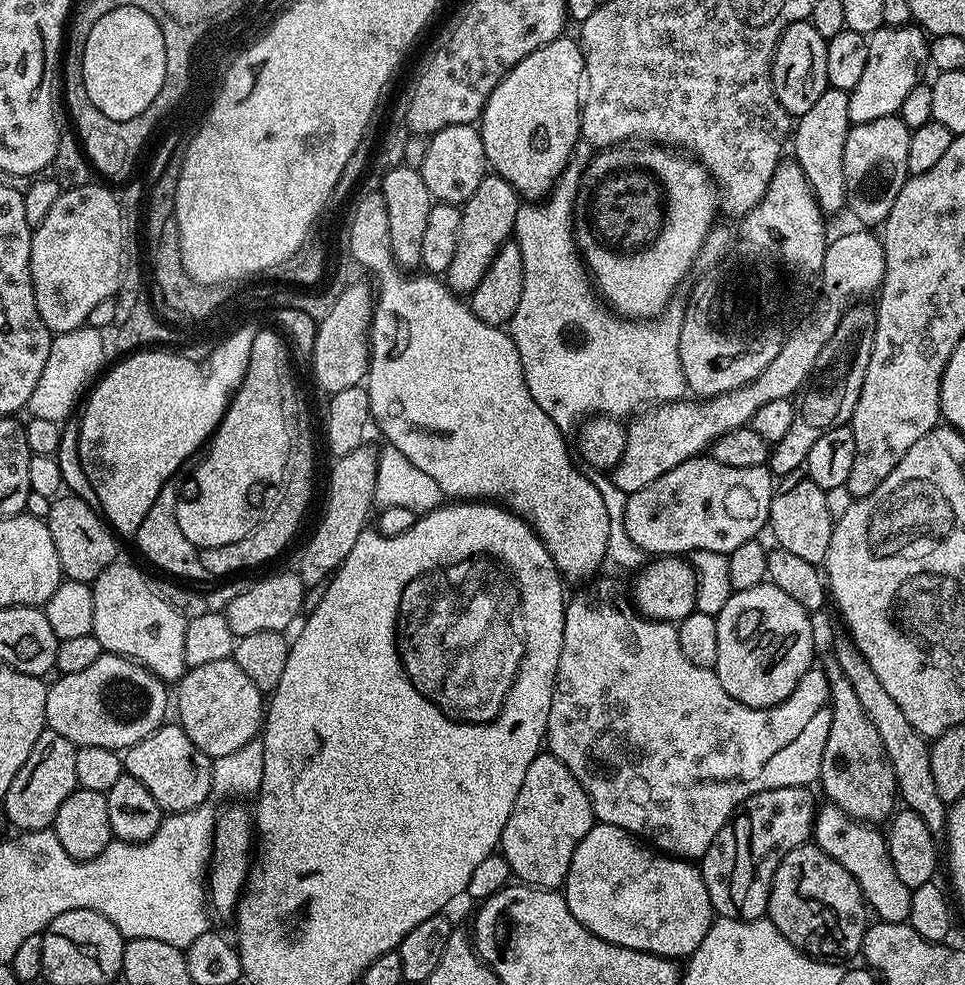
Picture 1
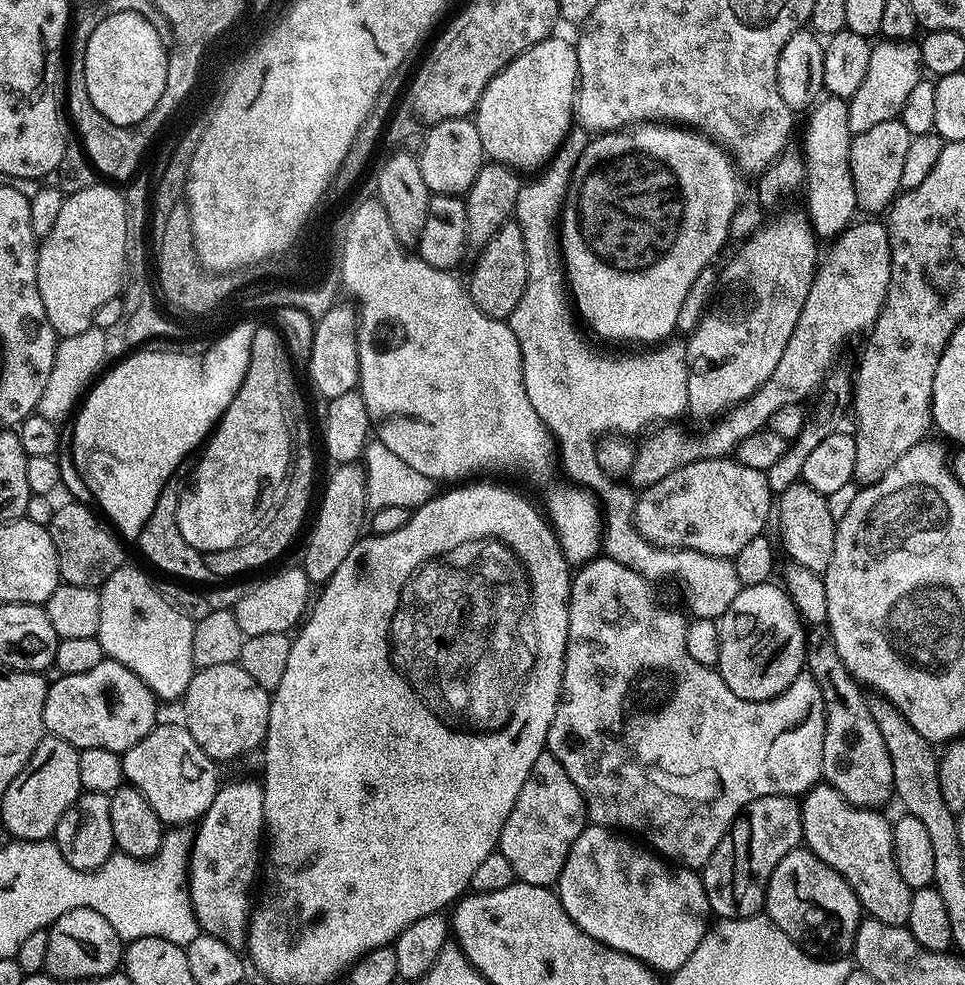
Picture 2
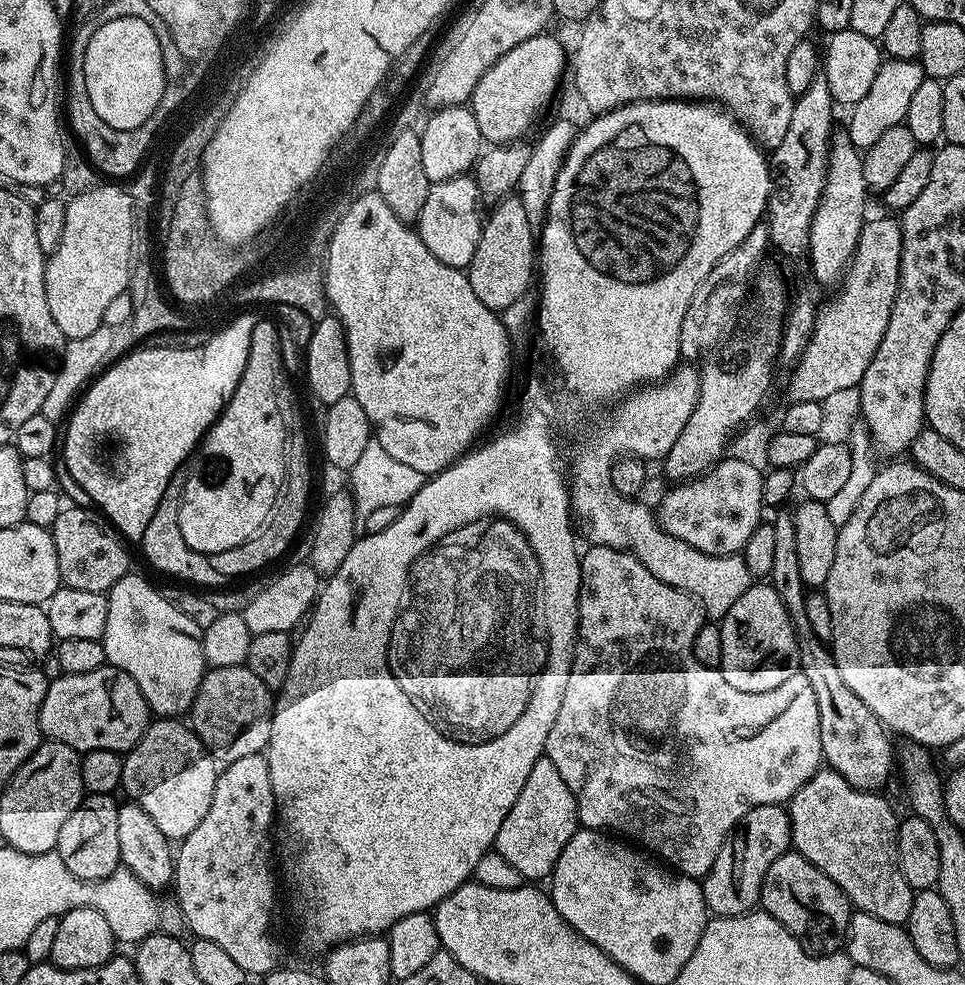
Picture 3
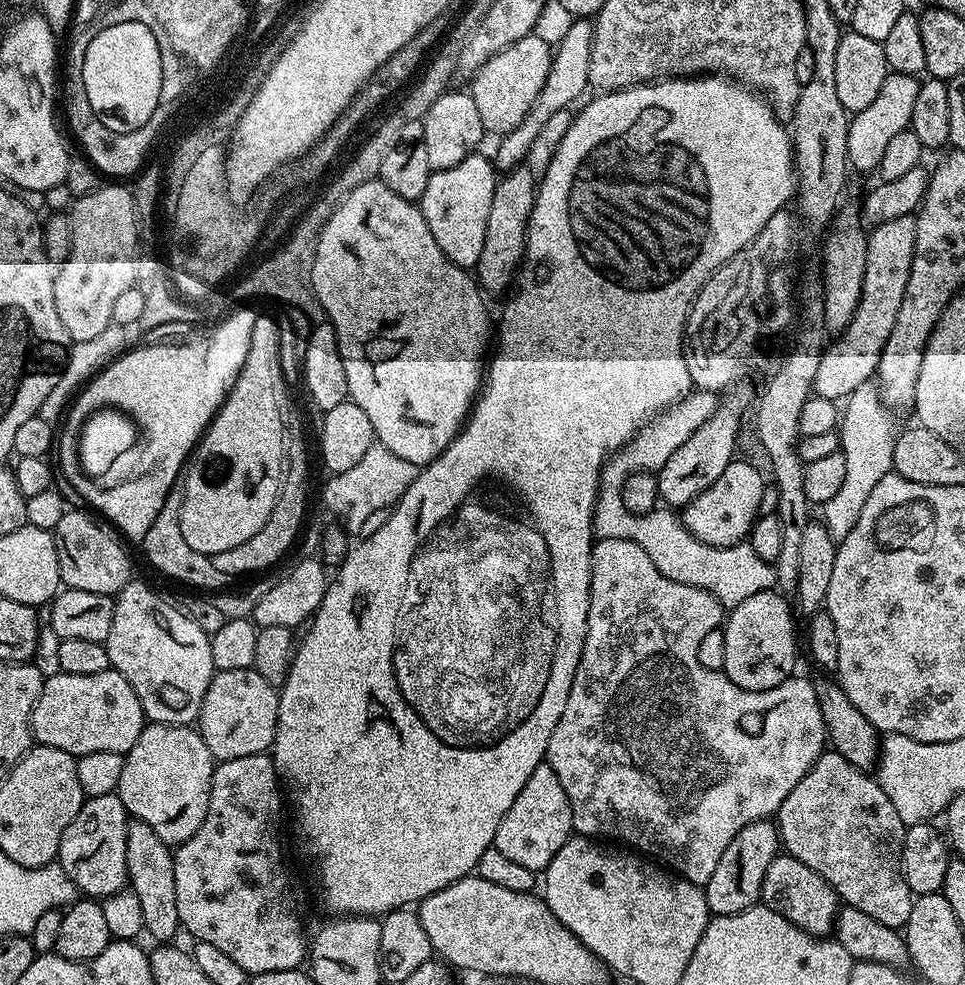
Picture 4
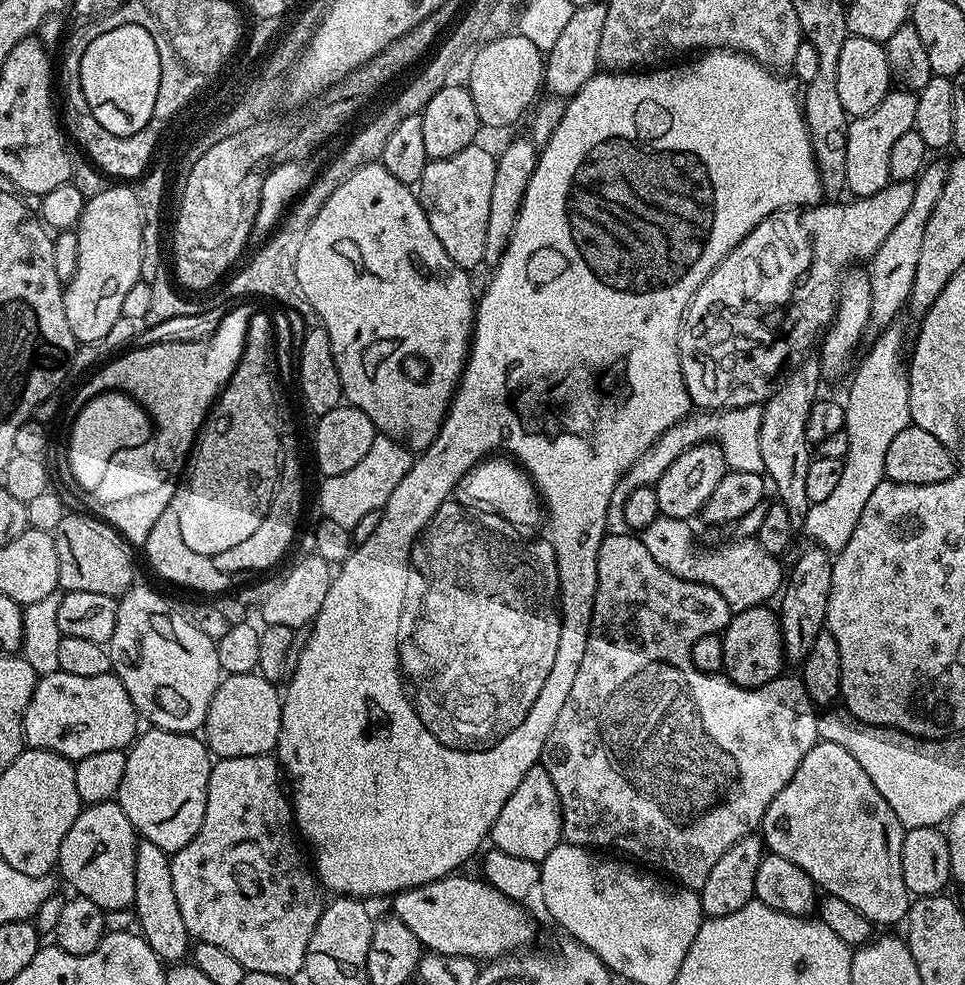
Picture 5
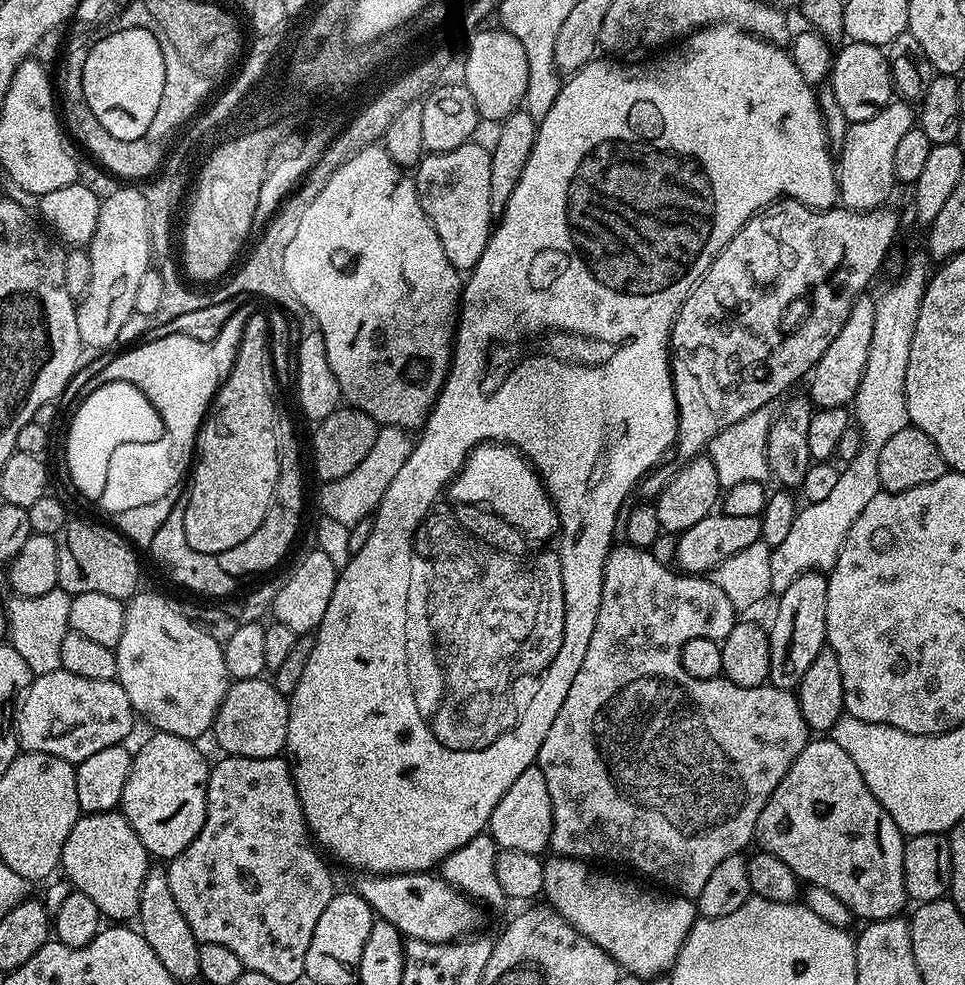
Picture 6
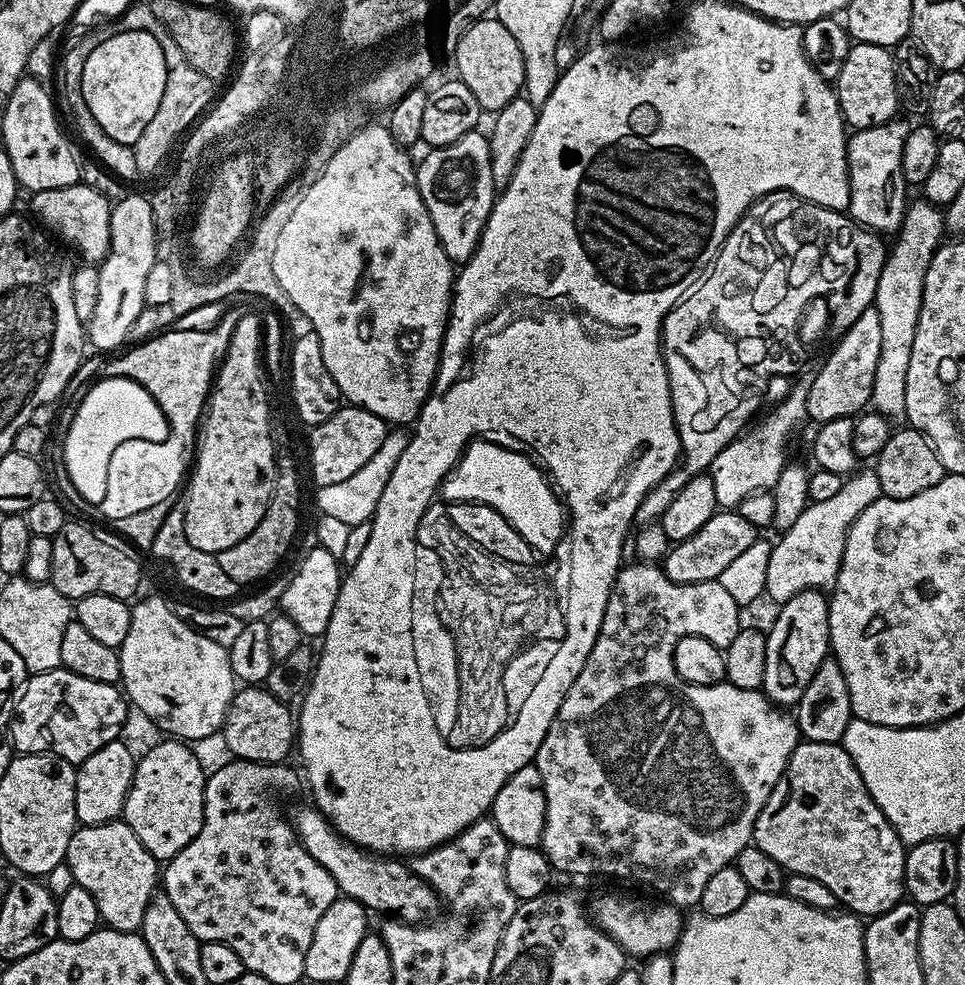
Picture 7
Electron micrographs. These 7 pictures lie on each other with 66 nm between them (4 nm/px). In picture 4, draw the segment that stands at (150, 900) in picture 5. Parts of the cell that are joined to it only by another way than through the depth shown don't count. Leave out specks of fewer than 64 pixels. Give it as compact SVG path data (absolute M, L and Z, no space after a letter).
M132 820L126 830L126 866L130 891L138 898L144 918L143 931L149 932L156 942L168 942L175 932L181 931L178 918L178 894L174 891L173 849L146 826L146 822Z

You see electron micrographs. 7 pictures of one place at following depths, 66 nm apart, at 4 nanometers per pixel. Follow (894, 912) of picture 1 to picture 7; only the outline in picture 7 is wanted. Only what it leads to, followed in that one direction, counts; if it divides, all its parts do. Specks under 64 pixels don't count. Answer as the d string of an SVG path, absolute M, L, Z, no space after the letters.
M804 740L798 745L794 754L790 754L790 762L782 778L778 778L778 786L774 786L770 798L766 798L762 814L758 814L752 839L756 847L770 854L770 858L774 858L774 862L778 862L785 873L806 874L806 878L823 882L847 911L861 918L886 914L886 910L898 906L905 899L906 846L898 838L886 814L882 814L874 798L870 798L843 743L827 744Z

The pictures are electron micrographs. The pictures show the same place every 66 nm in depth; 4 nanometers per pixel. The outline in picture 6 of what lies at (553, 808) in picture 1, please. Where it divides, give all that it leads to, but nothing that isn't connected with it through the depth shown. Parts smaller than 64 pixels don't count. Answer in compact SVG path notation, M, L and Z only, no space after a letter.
M539 766L522 770L522 774L502 794L502 802L494 806L494 814L490 814L487 831L496 841L497 849L522 850L522 854L540 856L549 851L552 843L552 803L550 789L546 786L546 774L542 774Z

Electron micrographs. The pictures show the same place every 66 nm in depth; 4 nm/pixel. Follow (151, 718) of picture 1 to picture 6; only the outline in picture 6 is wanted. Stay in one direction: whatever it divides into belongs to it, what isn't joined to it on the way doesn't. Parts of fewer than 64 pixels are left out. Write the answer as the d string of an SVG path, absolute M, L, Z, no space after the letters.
M63 670L42 674L33 679L19 704L20 709L17 712L15 709L14 712L14 735L19 747L25 752L54 754L58 758L69 760L73 766L90 758L90 754L98 754L98 750L106 750L106 746L124 744L132 732L132 703L130 698L126 698L126 690L122 690L122 686L116 680L94 682L94 678L78 678L78 674L70 674Z

